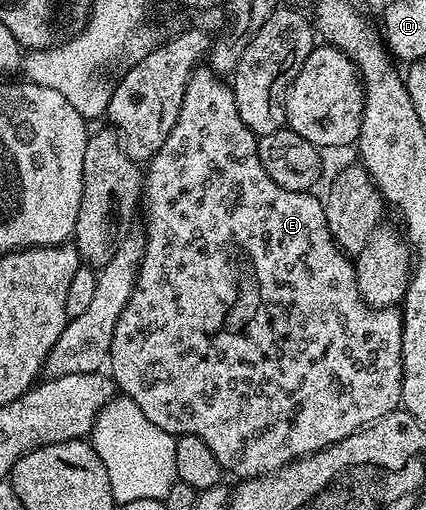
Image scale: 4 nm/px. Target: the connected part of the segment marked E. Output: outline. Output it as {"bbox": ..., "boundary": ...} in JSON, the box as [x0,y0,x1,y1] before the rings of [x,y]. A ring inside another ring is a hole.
{"bbox":[108,67,404,479],"boundary":[[[210,67],[193,69],[192,78],[186,83],[186,95],[182,95],[182,111],[178,111],[178,123],[174,123],[170,135],[166,135],[166,143],[162,143],[162,147],[158,147],[158,151],[147,161],[146,168],[143,170],[142,217],[144,213],[144,221],[148,224],[148,237],[146,233],[142,241],[140,270],[136,276],[136,286],[126,307],[122,307],[122,315],[118,319],[118,325],[114,327],[114,337],[108,352],[110,376],[115,388],[123,396],[129,397],[138,407],[142,407],[142,415],[146,415],[146,419],[150,419],[150,423],[154,423],[154,427],[162,427],[162,431],[173,435],[185,433],[202,439],[202,443],[206,443],[206,447],[210,447],[210,451],[214,451],[221,470],[228,472],[229,469],[230,472],[237,473],[237,478],[240,479],[263,477],[265,473],[278,471],[283,465],[289,465],[300,457],[308,457],[312,453],[322,451],[326,447],[354,435],[359,429],[365,429],[366,426],[374,424],[378,419],[397,412],[402,405],[400,396],[402,395],[402,323],[404,319],[401,310],[396,307],[373,309],[372,306],[364,302],[358,291],[358,279],[353,258],[345,253],[333,239],[330,227],[327,226],[323,200],[319,196],[318,198],[312,197],[311,192],[299,193],[298,191],[286,191],[286,187],[278,187],[278,183],[274,183],[274,179],[270,179],[270,175],[266,175],[266,167],[262,167],[262,159],[258,159],[257,140],[256,134],[250,131],[250,127],[246,127],[246,123],[242,123],[242,115],[238,115],[238,103],[232,94],[231,84]]]}

